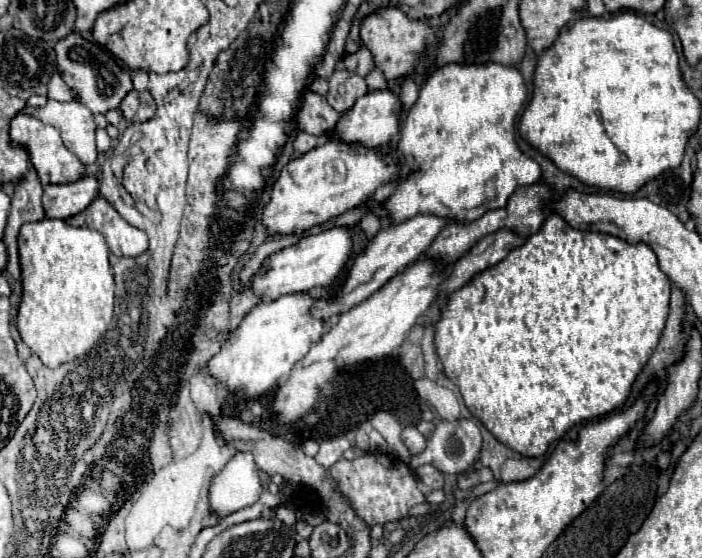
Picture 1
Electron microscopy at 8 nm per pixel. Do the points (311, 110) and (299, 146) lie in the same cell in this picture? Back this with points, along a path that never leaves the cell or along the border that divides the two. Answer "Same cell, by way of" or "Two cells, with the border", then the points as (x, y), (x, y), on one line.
Two cells, with the border (298, 130), (305, 131), (306, 133), (311, 133), (312, 135), (316, 135), (316, 137), (319, 137), (323, 140)

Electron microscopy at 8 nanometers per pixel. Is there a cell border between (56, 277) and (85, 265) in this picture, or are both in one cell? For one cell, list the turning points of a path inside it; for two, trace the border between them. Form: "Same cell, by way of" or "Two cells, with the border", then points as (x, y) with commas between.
Same cell, by way of (86, 272)

